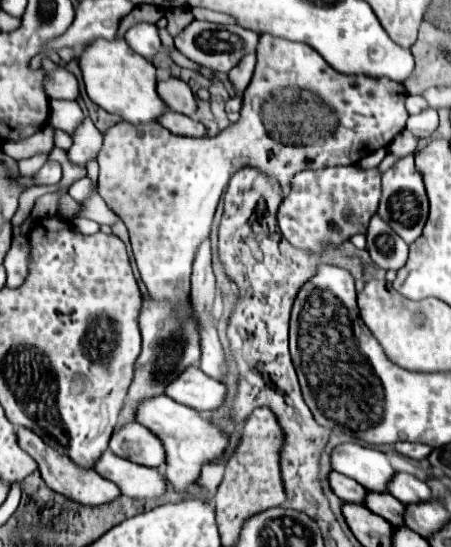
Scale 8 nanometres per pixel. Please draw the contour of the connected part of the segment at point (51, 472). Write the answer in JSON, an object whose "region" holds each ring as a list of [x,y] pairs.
{"region":[[[18,427],[18,445],[28,455],[32,455],[36,459],[38,469],[42,473],[42,479],[46,481],[46,485],[52,491],[56,491],[56,493],[60,493],[60,495],[64,495],[64,497],[80,503],[80,505],[100,507],[104,503],[112,503],[114,499],[118,499],[122,495],[116,483],[110,483],[108,479],[102,479],[96,471],[78,471],[78,467],[74,467],[74,463],[70,463],[70,459],[66,459],[64,455],[58,455],[58,451],[54,451],[34,431],[30,431],[26,427]]]}

